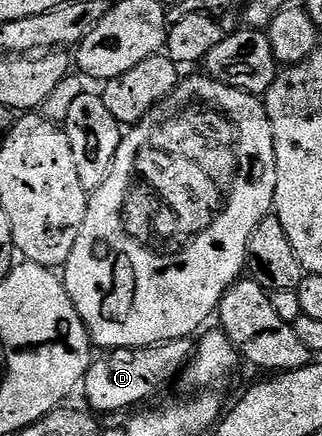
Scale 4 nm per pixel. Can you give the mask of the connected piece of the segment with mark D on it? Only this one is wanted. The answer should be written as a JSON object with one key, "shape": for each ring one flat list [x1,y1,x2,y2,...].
{"shape":[[187,337,147,345,141,349,113,349,97,356,82,382,82,394,89,410,97,414,116,413,131,405,143,406,147,397,152,397,172,376,185,368,194,352,194,345]]}

